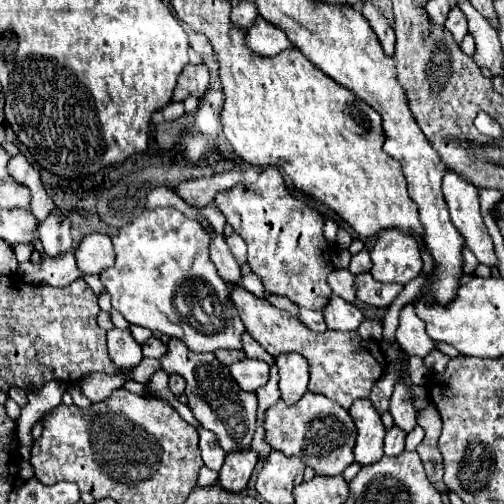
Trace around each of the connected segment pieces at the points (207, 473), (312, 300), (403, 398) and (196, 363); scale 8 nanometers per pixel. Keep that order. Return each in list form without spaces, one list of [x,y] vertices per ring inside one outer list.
[[[202,468],[202,470],[200,470],[198,486],[208,488],[208,486],[214,486],[216,482],[218,482],[218,472],[212,472],[212,470],[208,470],[208,468]]]
[[[276,168],[260,172],[258,182],[250,188],[234,186],[220,192],[214,202],[234,232],[248,244],[248,264],[262,278],[268,294],[286,296],[294,304],[310,310],[324,310],[324,300],[332,294],[326,278],[334,270],[330,262],[332,246],[322,236],[324,218],[288,192]]]
[[[398,384],[394,386],[390,414],[394,418],[394,426],[404,430],[406,434],[416,428],[416,412],[412,408],[412,396],[408,396],[408,388],[398,388]]]
[[[170,340],[168,356],[164,356],[162,368],[168,374],[180,374],[186,380],[186,396],[192,414],[200,424],[210,430],[224,452],[238,452],[250,448],[256,428],[256,396],[244,392],[230,376],[228,366],[220,364],[210,352],[194,352],[180,340]]]

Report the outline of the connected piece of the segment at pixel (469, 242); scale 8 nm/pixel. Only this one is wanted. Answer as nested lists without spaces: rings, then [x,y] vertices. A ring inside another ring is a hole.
[[[448,170],[442,182],[442,190],[450,210],[450,220],[456,226],[456,230],[462,234],[466,246],[474,252],[480,264],[498,266],[494,242],[480,214],[478,188],[470,184],[466,178],[460,178],[456,172]]]

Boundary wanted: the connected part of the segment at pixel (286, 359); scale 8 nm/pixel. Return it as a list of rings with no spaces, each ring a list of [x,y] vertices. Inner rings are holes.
[[[294,352],[278,356],[278,388],[280,388],[280,398],[288,404],[294,406],[304,394],[308,386],[308,362],[302,356],[296,356]]]

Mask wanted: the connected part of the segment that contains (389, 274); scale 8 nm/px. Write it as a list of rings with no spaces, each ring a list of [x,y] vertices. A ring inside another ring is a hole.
[[[388,230],[378,236],[372,252],[370,274],[378,282],[408,284],[422,272],[422,258],[418,250],[418,240],[404,236],[402,232]]]

